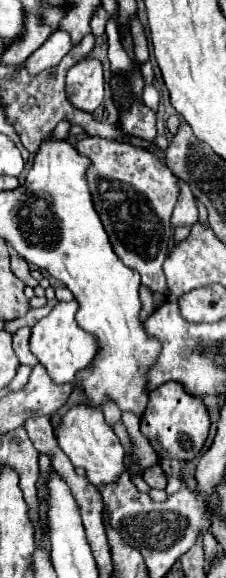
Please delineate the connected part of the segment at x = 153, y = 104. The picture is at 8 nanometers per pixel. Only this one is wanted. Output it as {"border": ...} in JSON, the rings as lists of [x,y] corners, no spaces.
{"border":[[[153,85],[145,86],[142,99],[147,107],[149,107],[155,113],[158,111],[160,93]]]}

